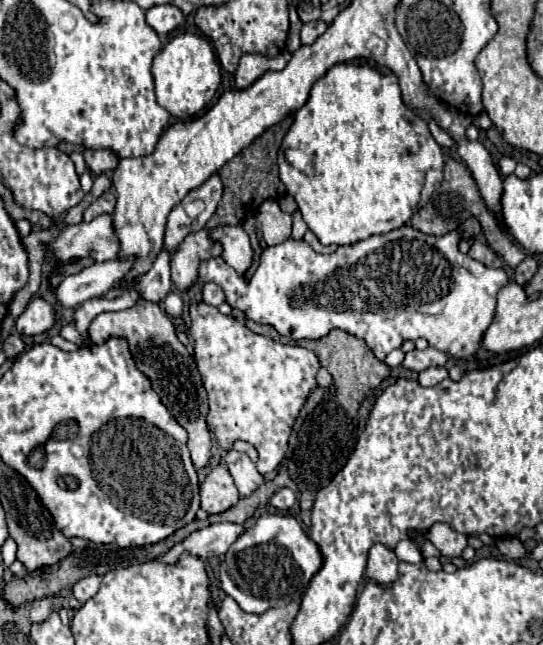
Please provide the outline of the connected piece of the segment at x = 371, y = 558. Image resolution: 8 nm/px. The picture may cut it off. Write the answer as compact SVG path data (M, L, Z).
M374 544L368 554L366 576L378 584L392 584L398 578L398 558L384 544Z

